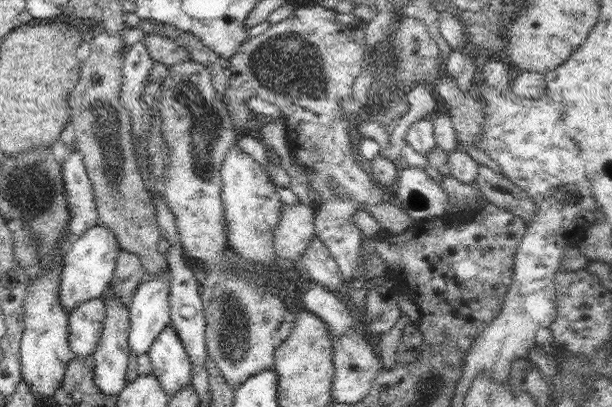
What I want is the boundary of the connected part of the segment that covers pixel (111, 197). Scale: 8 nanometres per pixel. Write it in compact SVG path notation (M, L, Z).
M103 31L91 39L91 43L90 55L81 63L81 76L69 97L76 149L84 158L100 224L108 226L117 235L121 249L140 256L146 276L154 276L166 270L168 258L166 251L162 250L162 232L156 220L156 206L144 186L131 141L130 114L120 101L124 40L119 35Z

